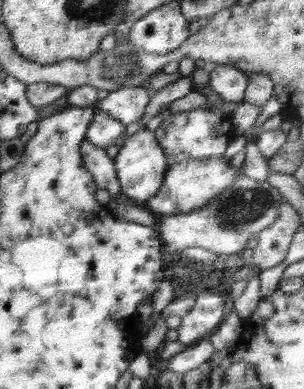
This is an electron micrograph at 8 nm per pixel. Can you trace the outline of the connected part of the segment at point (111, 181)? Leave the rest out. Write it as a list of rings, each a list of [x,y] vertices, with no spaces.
[[[84,139],[82,151],[86,167],[90,169],[100,189],[108,191],[112,199],[126,200],[117,177],[114,161],[106,155],[106,150],[94,147],[88,139]]]

